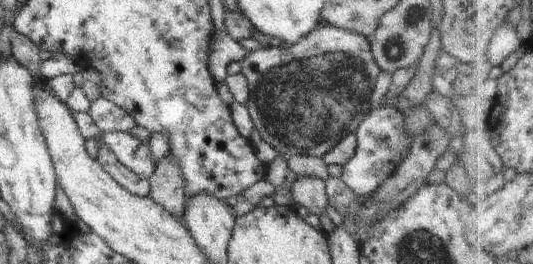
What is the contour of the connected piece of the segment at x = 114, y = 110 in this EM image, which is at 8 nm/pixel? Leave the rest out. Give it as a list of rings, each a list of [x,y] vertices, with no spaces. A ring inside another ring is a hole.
[[[105,98],[92,101],[88,114],[101,132],[128,132],[137,125],[125,109]]]

